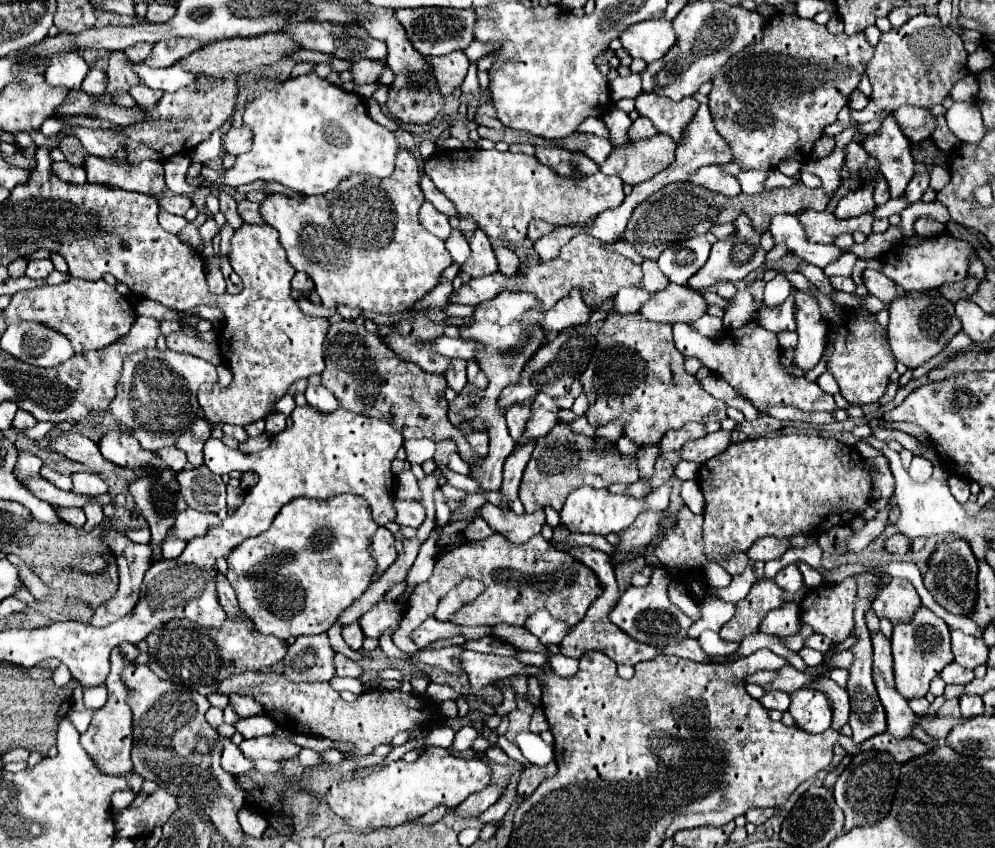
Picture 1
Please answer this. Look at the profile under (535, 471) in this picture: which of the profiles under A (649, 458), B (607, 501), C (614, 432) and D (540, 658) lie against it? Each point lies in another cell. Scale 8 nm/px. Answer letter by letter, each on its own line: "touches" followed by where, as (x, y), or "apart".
A: touches (637, 466)
B: touches (579, 487)
C: touches (604, 440)
D: apart

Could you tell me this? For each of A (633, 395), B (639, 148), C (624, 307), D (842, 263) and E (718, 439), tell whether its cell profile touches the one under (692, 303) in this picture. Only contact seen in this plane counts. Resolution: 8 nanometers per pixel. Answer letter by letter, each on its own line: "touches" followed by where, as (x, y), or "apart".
A: touches (654, 320)
B: apart
C: touches (646, 302)
D: apart
E: apart

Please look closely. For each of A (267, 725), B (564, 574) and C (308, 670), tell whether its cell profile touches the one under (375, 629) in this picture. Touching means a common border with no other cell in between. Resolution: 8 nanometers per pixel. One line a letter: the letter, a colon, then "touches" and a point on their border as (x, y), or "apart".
A: apart
B: touches (400, 623)
C: apart

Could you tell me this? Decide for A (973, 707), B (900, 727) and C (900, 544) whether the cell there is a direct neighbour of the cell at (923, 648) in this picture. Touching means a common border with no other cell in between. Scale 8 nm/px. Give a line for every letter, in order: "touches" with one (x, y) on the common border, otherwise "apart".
A: apart
B: touches (900, 692)
C: apart

